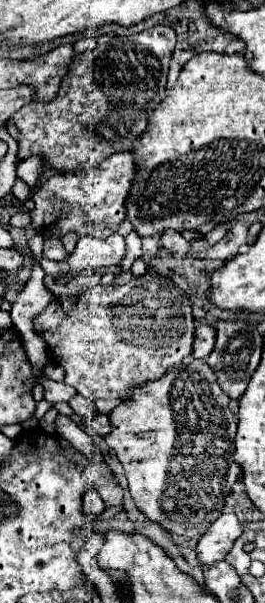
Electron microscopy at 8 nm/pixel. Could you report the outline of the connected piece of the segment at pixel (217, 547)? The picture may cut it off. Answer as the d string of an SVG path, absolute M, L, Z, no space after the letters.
M221 514L219 520L201 536L197 544L197 556L203 566L211 566L225 558L233 542L243 534L243 524L235 514Z

